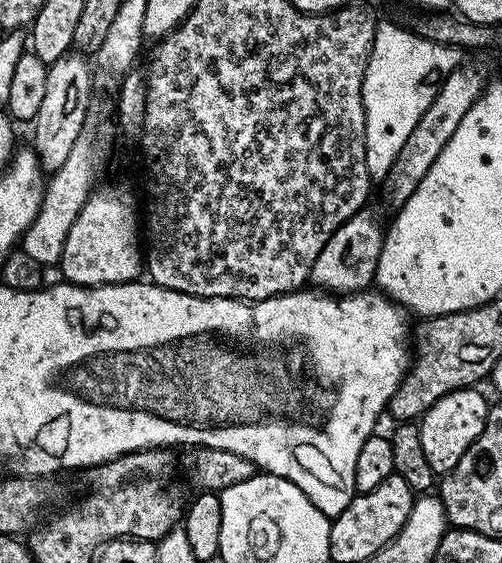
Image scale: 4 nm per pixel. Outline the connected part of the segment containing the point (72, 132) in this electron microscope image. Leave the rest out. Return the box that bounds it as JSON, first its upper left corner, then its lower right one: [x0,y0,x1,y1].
[30,52,94,172]

